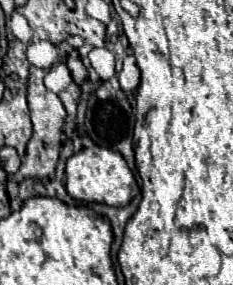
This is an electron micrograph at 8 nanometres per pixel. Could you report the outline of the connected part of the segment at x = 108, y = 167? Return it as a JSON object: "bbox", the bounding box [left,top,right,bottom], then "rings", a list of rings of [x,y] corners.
{"bbox":[66,146,140,208],"rings":[[[100,146],[86,148],[86,150],[68,158],[68,162],[66,162],[66,190],[78,202],[98,202],[98,204],[114,206],[114,208],[126,206],[140,192],[136,178],[132,174],[132,170],[128,168],[126,160],[118,152],[100,148]]]}

